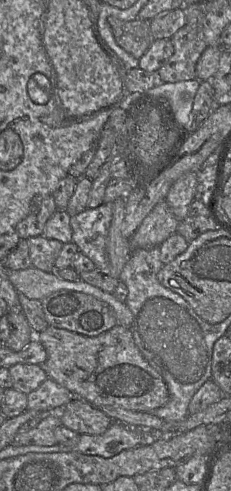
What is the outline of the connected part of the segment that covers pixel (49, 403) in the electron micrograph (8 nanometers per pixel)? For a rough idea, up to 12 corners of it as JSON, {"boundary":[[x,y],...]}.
{"boundary":[[47,378],[27,394],[27,409],[59,411],[72,398]]}

